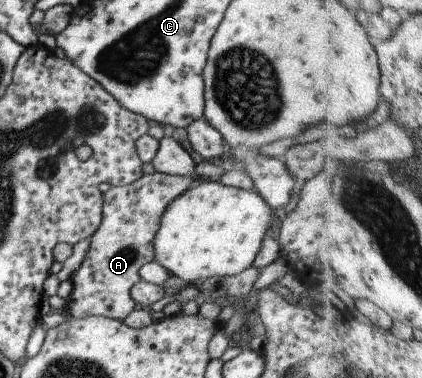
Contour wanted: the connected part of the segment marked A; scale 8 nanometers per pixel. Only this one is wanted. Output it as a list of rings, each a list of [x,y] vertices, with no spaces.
[[[160,172],[143,174],[140,179],[133,181],[130,185],[112,187],[103,195],[103,214],[100,227],[90,237],[88,253],[80,265],[80,269],[71,275],[72,291],[66,299],[65,308],[71,318],[85,318],[102,316],[114,318],[120,321],[128,317],[136,307],[134,299],[130,299],[130,289],[141,279],[139,271],[142,265],[152,263],[154,260],[154,235],[160,227],[160,217],[168,209],[176,197],[186,193],[196,183],[196,175],[171,176]]]

